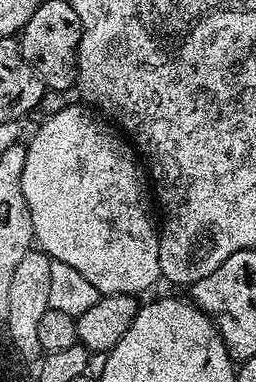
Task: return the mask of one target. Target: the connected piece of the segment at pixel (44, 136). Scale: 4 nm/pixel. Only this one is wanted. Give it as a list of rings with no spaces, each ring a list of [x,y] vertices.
[[[87,105],[62,108],[62,112],[49,114],[43,121],[36,135],[27,139],[26,168],[22,168],[22,196],[26,196],[30,208],[35,245],[52,261],[70,264],[70,268],[76,269],[85,280],[90,280],[102,296],[140,296],[143,290],[150,289],[162,278],[158,264],[160,235],[154,221],[145,167],[138,161],[133,147]]]

